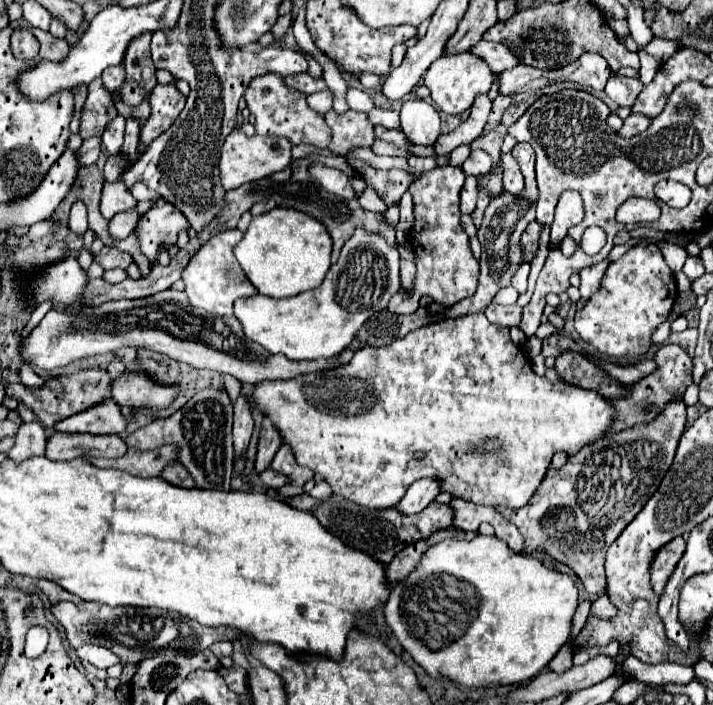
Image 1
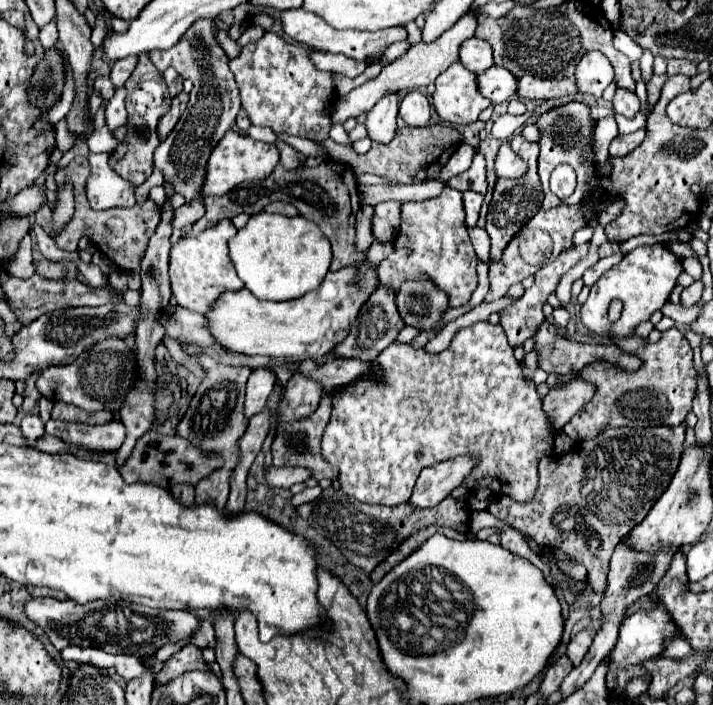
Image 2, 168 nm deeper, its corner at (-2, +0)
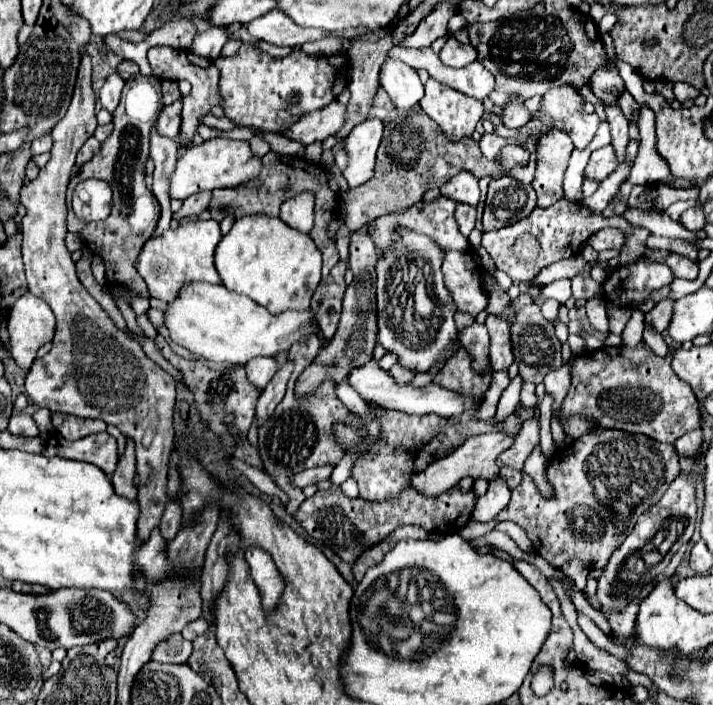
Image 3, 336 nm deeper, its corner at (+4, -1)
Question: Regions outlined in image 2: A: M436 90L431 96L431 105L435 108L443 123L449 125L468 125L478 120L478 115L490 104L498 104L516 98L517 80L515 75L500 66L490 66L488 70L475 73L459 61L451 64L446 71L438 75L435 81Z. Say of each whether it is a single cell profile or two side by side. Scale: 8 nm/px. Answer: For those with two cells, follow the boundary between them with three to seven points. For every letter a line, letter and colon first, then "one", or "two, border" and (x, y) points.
A: two, border (477, 73), (475, 77), (477, 89), (491, 102)

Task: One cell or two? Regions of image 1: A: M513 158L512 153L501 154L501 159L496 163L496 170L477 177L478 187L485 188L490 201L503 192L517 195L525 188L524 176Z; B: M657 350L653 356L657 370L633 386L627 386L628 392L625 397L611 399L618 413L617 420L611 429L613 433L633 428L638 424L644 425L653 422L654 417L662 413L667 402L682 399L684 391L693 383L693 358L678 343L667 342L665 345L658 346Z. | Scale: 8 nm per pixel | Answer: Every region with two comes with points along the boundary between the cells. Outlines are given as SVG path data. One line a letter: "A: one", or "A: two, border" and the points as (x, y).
A: two, border (500, 160), (502, 184), (505, 190)
B: one

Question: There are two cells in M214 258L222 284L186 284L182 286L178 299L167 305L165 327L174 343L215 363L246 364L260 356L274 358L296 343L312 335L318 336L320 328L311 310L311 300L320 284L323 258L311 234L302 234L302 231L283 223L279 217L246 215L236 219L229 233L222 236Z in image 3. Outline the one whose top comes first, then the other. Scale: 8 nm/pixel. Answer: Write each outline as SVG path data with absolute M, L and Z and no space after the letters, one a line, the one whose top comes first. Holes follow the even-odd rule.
M263 214L246 215L241 219L236 219L229 233L222 236L220 243L216 246L214 258L216 271L226 289L247 295L252 301L258 303L258 306L265 307L270 313L311 310L311 300L316 287L320 284L323 264L322 252L312 240L311 234L302 234L302 231L283 223L279 217Z
M193 282L182 286L181 295L167 305L165 311L165 327L170 331L170 339L188 349L191 353L200 355L215 363L246 364L254 358L272 357L278 353L290 350L296 343L309 339L312 335L318 336L319 324L316 322L313 310L281 311L273 314L265 307L258 306L247 295L234 293L226 289L225 285L215 285L204 282Z

